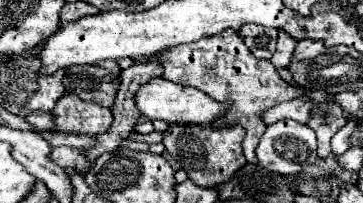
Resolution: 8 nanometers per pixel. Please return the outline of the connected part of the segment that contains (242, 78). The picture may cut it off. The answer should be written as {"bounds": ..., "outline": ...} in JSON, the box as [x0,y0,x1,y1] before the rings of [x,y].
{"bounds":[135,30,303,164],"outline":[[[225,30],[221,34],[201,38],[191,44],[179,44],[179,46],[169,46],[161,50],[155,56],[145,56],[137,58],[135,62],[161,62],[163,66],[163,78],[171,80],[181,86],[193,86],[205,94],[209,94],[217,102],[233,102],[231,110],[225,114],[225,118],[215,120],[215,124],[225,124],[225,122],[237,122],[247,130],[245,142],[243,142],[243,152],[249,164],[257,164],[255,160],[255,148],[265,132],[265,124],[261,120],[261,112],[267,108],[283,102],[283,100],[293,100],[303,96],[299,88],[289,86],[279,72],[273,68],[269,60],[257,60],[249,52],[249,48],[243,44],[239,34],[235,30]]]}

